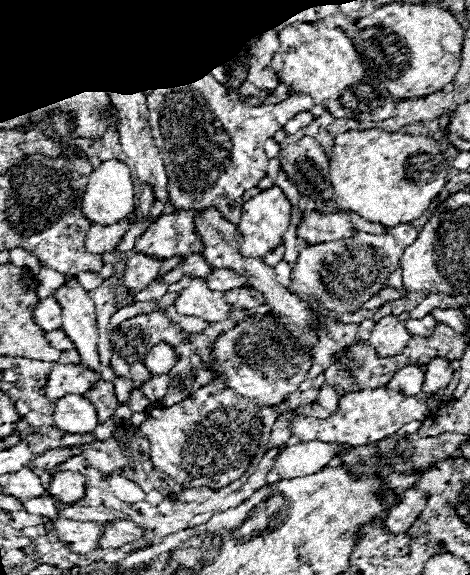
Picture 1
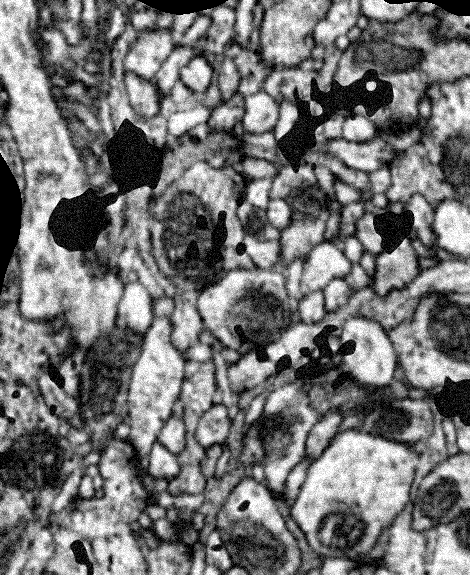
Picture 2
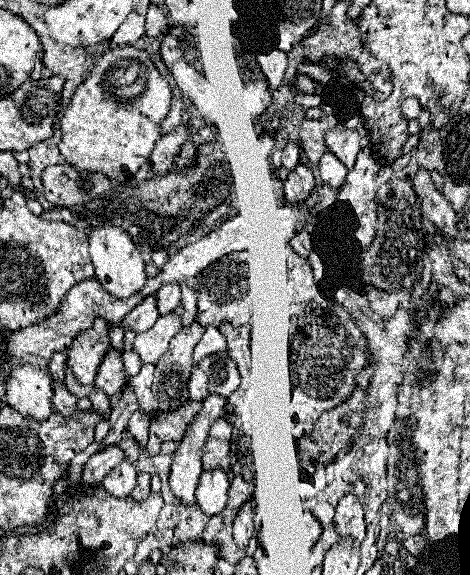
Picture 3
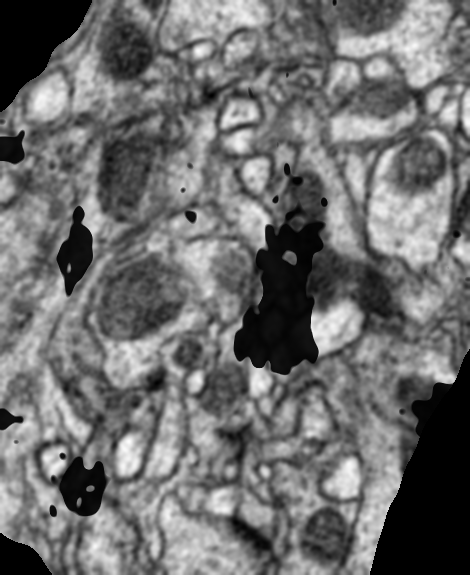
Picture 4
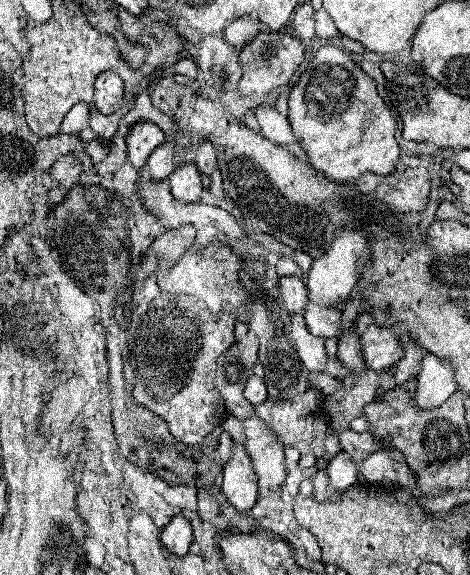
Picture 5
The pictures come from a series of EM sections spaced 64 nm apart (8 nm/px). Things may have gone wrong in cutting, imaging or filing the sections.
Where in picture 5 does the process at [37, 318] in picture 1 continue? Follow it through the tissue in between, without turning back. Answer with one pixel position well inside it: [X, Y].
[342, 471]

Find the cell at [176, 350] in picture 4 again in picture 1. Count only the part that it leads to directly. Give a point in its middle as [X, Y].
[180, 380]

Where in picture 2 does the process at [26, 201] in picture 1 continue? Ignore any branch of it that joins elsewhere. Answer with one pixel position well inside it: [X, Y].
[460, 159]

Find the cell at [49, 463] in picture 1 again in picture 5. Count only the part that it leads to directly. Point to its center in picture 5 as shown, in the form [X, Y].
[208, 509]

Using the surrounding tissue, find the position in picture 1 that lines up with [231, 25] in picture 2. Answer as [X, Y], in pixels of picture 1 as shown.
[5, 470]

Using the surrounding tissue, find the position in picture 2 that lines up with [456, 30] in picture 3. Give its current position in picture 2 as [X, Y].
[66, 564]

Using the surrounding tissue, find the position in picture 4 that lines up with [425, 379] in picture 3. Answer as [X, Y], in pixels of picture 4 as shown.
[37, 269]

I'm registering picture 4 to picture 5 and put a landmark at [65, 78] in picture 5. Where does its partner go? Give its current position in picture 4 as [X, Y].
[212, 13]

